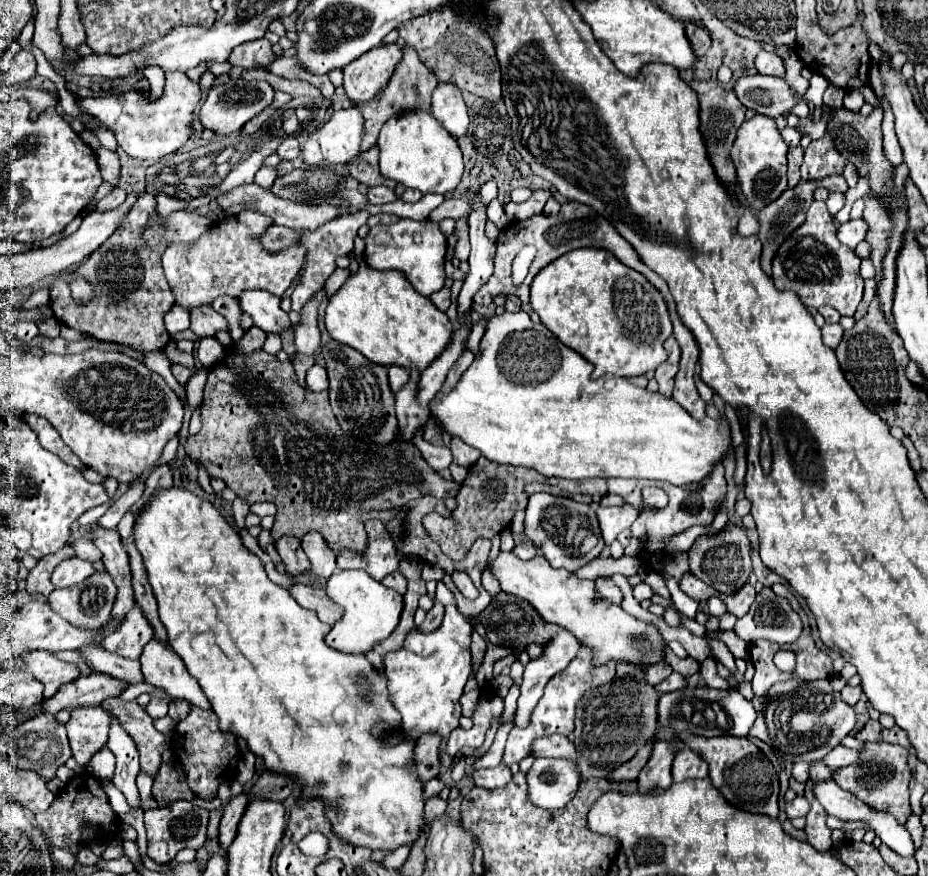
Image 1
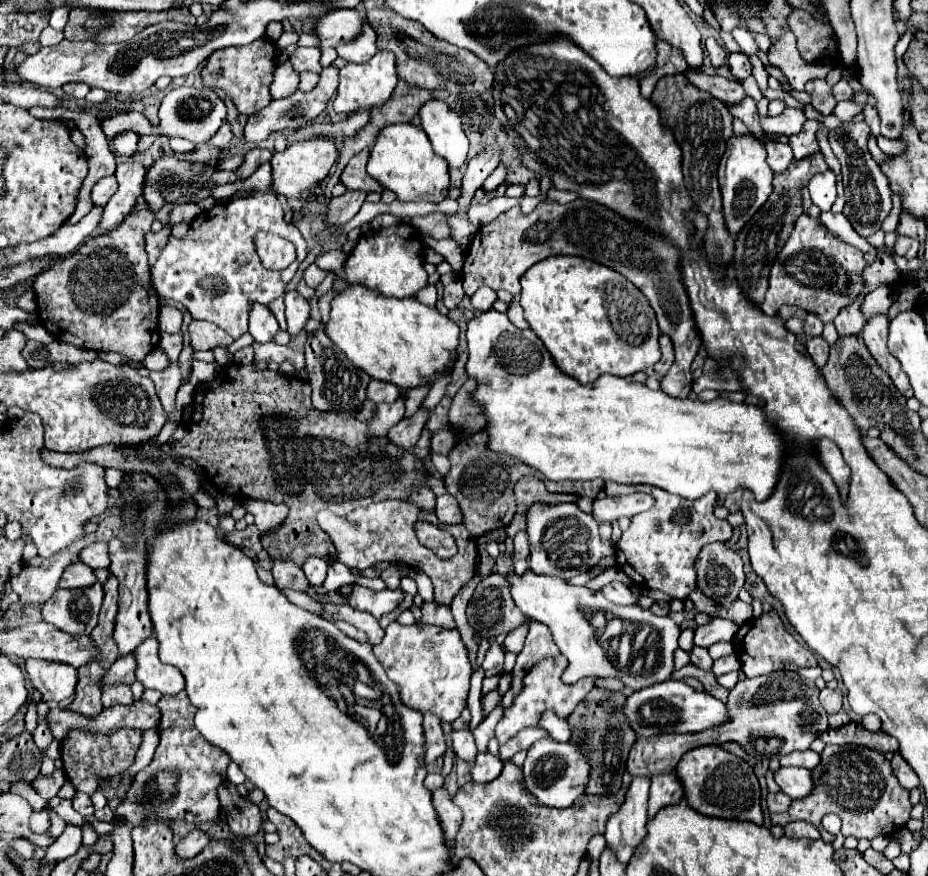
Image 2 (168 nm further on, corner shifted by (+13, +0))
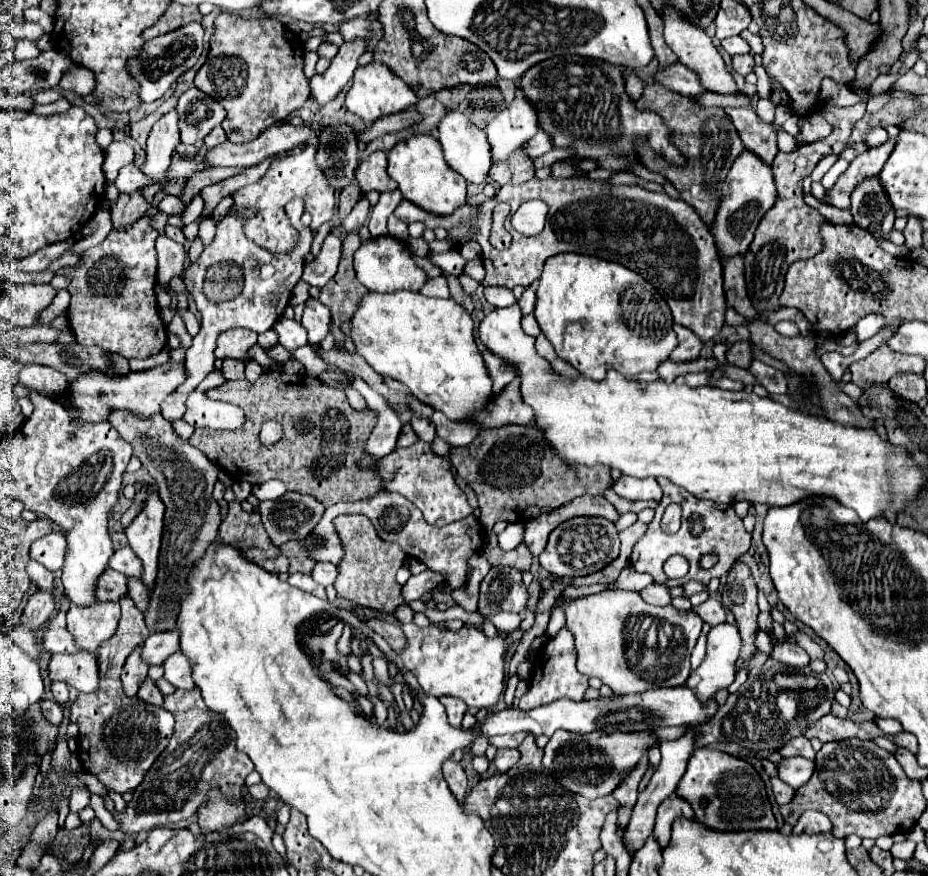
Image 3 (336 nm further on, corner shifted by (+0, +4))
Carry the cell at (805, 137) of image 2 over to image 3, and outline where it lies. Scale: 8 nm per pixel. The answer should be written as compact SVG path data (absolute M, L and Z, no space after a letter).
M812 114L810 118L804 118L800 134L808 144L812 144L812 142L816 142L820 138L830 136L832 134L832 126L824 120L822 114Z

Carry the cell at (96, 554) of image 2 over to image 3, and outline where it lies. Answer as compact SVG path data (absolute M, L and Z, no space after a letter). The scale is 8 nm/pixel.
M126 546L114 552L110 558L110 568L126 574L128 578L140 578L142 576L142 562L136 558L136 554Z

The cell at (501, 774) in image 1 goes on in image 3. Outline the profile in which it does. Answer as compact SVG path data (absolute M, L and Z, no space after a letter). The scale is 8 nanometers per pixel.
M502 748L502 750L496 752L494 764L496 764L496 768L500 772L506 772L506 770L510 770L518 762L518 758L520 758L520 752L516 748Z

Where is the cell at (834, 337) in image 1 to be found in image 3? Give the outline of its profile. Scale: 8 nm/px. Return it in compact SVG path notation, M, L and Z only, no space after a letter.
M826 352L820 360L822 360L824 368L828 370L828 374L832 376L832 380L836 380L836 382L842 378L844 370L854 362L852 356L842 356L838 352Z

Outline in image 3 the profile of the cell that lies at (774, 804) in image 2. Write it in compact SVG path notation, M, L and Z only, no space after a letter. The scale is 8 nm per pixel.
M772 778L770 782L772 782L772 792L774 792L774 798L776 798L778 804L788 804L794 798L794 788L792 786L784 784L778 778Z

